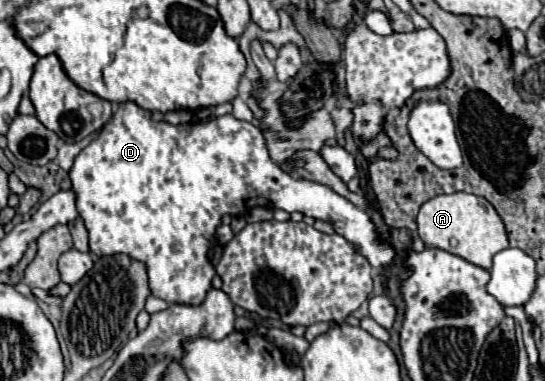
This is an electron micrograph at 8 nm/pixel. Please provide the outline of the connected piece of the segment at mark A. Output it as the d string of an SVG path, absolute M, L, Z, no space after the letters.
M470 193L438 195L426 201L420 207L416 221L418 221L418 235L426 245L454 253L482 269L490 269L492 257L508 247L506 229L496 209L486 199L480 199Z

